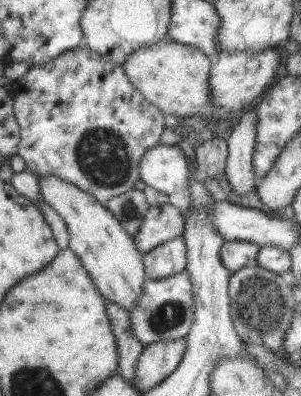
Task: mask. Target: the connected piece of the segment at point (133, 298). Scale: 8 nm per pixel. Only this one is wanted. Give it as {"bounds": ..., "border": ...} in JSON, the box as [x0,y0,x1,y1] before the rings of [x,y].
{"bounds":[39,175,147,311],"border":[[[39,175],[40,194],[68,226],[68,247],[80,260],[82,267],[92,277],[93,283],[104,299],[114,302],[122,310],[130,311],[138,306],[143,284],[147,279],[143,255],[134,238],[124,231],[118,219],[90,193],[63,181],[54,175]]]}

